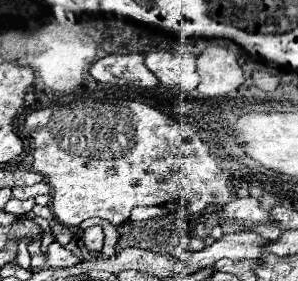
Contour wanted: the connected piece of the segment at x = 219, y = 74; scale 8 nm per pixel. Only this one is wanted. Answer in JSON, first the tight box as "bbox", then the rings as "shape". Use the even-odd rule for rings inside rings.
{"bbox":[197,45,245,97],"shape":[[[209,45],[197,57],[197,73],[201,77],[197,91],[205,97],[225,97],[245,83],[237,55],[221,45]],[[205,53],[209,53],[211,57],[205,57]]]}

